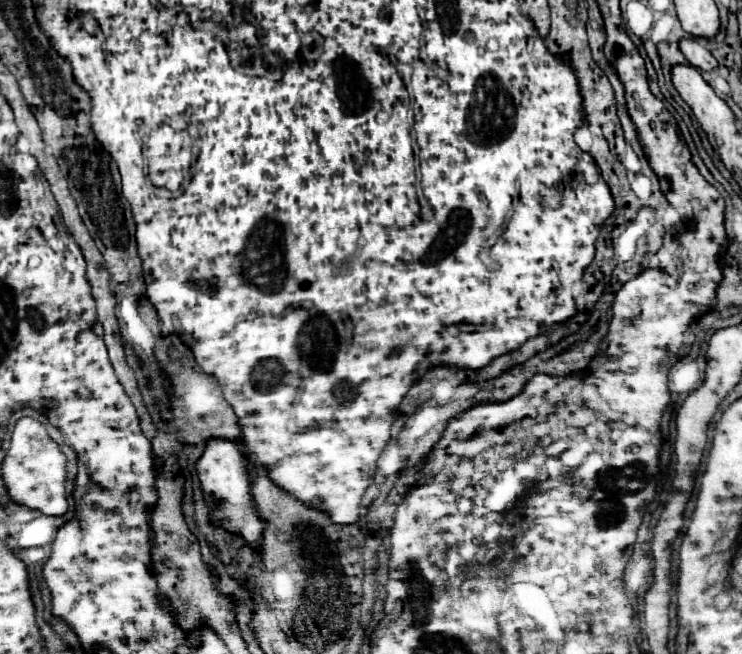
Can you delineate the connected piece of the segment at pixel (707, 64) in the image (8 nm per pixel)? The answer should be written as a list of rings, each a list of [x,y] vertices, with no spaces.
[[[682,40],[680,42],[680,50],[682,50],[682,54],[688,58],[688,62],[694,68],[700,68],[700,70],[714,70],[714,68],[718,68],[718,62],[710,54],[710,50],[706,46],[698,44],[696,40]]]

